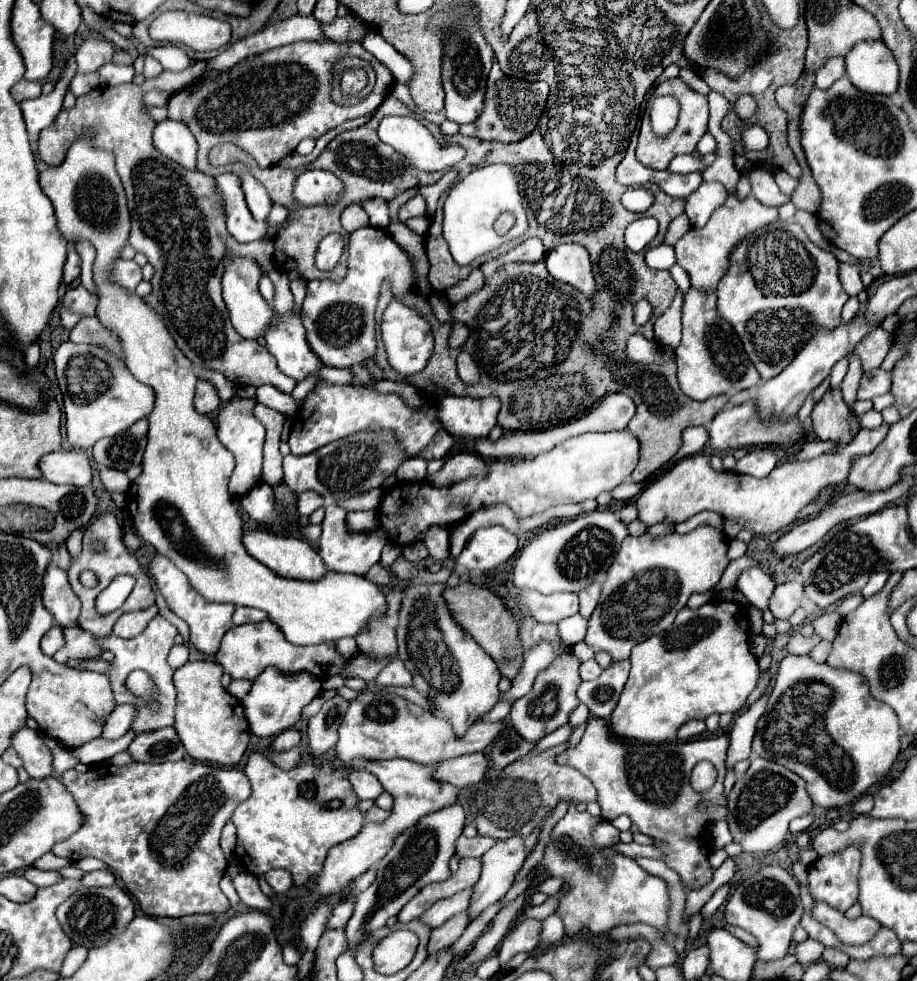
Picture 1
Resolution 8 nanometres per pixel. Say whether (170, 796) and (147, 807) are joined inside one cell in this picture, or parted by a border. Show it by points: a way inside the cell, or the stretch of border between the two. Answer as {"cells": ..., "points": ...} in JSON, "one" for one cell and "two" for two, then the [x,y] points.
{"cells":"one","points":[[158,802]]}

